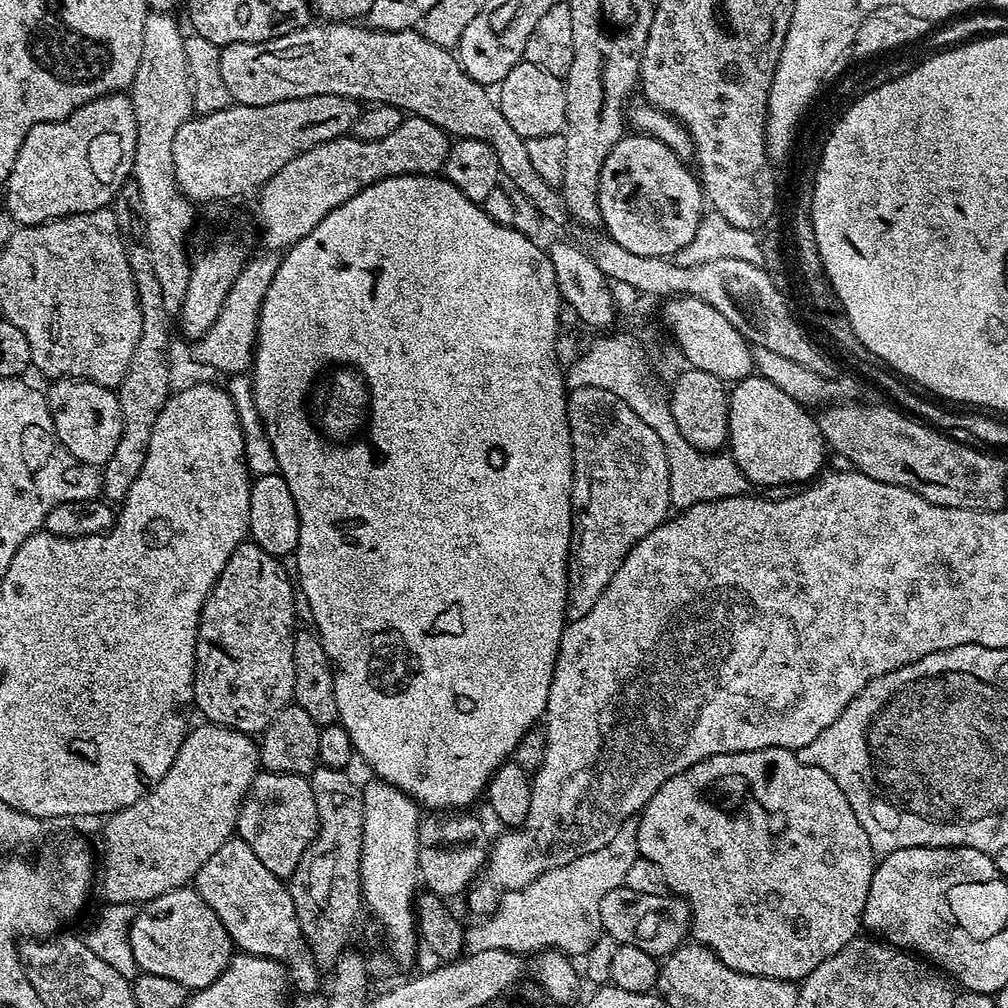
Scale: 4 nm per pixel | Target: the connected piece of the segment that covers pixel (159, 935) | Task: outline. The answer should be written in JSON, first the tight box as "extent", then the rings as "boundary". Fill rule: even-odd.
{"extent":[129,886,234,990],"boundary":[[[192,886],[175,888],[143,905],[133,920],[129,940],[140,972],[174,978],[189,990],[208,988],[224,973],[234,955],[230,934]]]}

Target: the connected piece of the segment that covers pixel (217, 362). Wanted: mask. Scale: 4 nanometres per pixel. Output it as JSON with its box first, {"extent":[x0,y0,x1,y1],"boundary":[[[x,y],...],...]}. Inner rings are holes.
{"extent":[191,255,280,377],"boundary":[[[253,255],[245,263],[238,278],[234,278],[234,286],[230,286],[230,294],[226,294],[226,302],[222,302],[222,310],[218,313],[218,318],[214,318],[214,326],[210,326],[210,330],[206,330],[206,334],[202,334],[202,338],[191,345],[192,356],[198,363],[205,364],[216,372],[228,372],[229,377],[247,373],[252,367],[256,354],[256,331],[260,325],[260,307],[280,265],[280,260],[272,257],[275,255],[264,255],[268,256]]]}

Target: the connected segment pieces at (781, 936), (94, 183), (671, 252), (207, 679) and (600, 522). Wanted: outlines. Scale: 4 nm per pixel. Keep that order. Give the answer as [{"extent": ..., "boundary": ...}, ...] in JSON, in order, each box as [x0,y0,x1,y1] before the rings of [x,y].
[{"extent":[636,748,878,982],"boundary":[[[763,748],[753,752],[731,752],[718,754],[682,770],[682,774],[674,774],[644,804],[636,820],[636,850],[660,871],[660,876],[669,884],[675,895],[688,903],[690,913],[690,936],[697,944],[705,944],[711,952],[716,953],[730,970],[738,970],[742,974],[774,978],[775,980],[791,980],[803,982],[807,976],[826,958],[838,954],[852,940],[857,939],[864,923],[864,907],[866,894],[870,894],[870,878],[878,860],[870,846],[870,838],[866,830],[862,830],[862,822],[858,822],[858,814],[850,808],[846,794],[822,770],[813,764],[800,760],[799,755],[790,748]]]},{"extent":[4,94,135,226],"boundary":[[[113,94],[92,100],[66,118],[42,122],[28,131],[6,181],[4,204],[20,226],[107,208],[129,179],[135,149],[131,95]]]},{"extent":[599,134,706,257],"boundary":[[[628,134],[623,140],[619,140],[614,146],[614,150],[610,150],[610,158],[606,158],[606,166],[602,166],[602,174],[599,180],[599,210],[603,227],[606,229],[607,235],[612,240],[618,242],[620,246],[630,251],[630,254],[642,254],[643,256],[666,256],[675,257],[678,250],[682,250],[682,246],[686,246],[686,242],[690,242],[690,238],[694,238],[694,234],[698,230],[700,221],[706,215],[706,197],[704,189],[700,186],[697,173],[693,171],[689,165],[678,158],[678,154],[674,154],[674,150],[670,150],[670,146],[666,146],[662,142],[658,142],[658,138],[650,138],[643,134]]]},{"extent":[192,542,298,734],"boundary":[[[245,542],[238,545],[230,558],[230,562],[226,562],[222,574],[214,582],[214,586],[202,606],[199,639],[203,642],[196,645],[196,673],[192,683],[192,698],[195,707],[200,707],[200,712],[204,715],[201,717],[205,721],[221,724],[239,732],[260,734],[263,733],[264,728],[274,718],[274,714],[278,714],[278,710],[282,710],[287,704],[293,703],[294,682],[296,681],[294,678],[294,638],[298,631],[298,625],[296,625],[296,600],[292,597],[292,588],[294,592],[293,577],[290,575],[289,569],[287,572],[280,564],[283,563],[277,557],[266,554],[266,550],[262,550],[257,544]]]},{"extent":[566,386,672,621],"boundary":[[[598,386],[573,388],[568,393],[568,421],[572,435],[572,511],[574,515],[572,517],[572,547],[568,553],[566,616],[569,621],[574,621],[578,618],[586,618],[586,614],[590,614],[590,610],[594,610],[594,602],[598,602],[598,598],[602,598],[602,590],[606,590],[606,586],[610,586],[610,578],[614,578],[618,566],[622,566],[628,551],[639,540],[646,538],[646,534],[650,534],[650,530],[654,530],[669,519],[672,495],[670,494],[670,470],[666,466],[666,450],[662,446],[662,438],[658,438],[658,434],[654,430],[650,430],[649,421],[634,414],[634,410],[630,410],[630,406],[626,406],[626,402],[622,402],[622,398],[610,394],[610,390],[598,390]]]}]

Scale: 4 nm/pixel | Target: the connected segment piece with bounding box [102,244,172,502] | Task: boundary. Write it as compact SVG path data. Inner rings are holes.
M138 244L136 247L133 245L128 251L128 261L131 264L136 293L139 296L142 334L139 335L138 346L135 347L126 376L116 390L122 406L122 438L118 438L118 447L114 449L114 454L110 454L110 462L102 465L102 496L108 502L123 501L130 486L134 486L134 478L138 478L142 462L146 462L146 450L150 434L154 430L154 422L172 392L168 364L163 359L168 346L168 330L165 327L168 313L162 301L162 288L145 245Z

